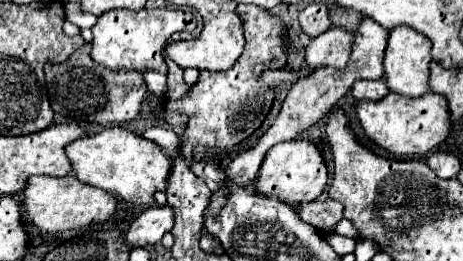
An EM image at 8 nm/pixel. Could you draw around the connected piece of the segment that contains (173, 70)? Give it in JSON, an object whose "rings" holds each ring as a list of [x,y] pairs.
{"rings":[[[163,48],[163,57],[168,66],[167,83],[168,91],[166,98],[168,101],[177,100],[183,97],[192,85],[186,83],[183,79],[183,69],[181,69],[176,63],[171,61],[165,55],[165,49]]]}

